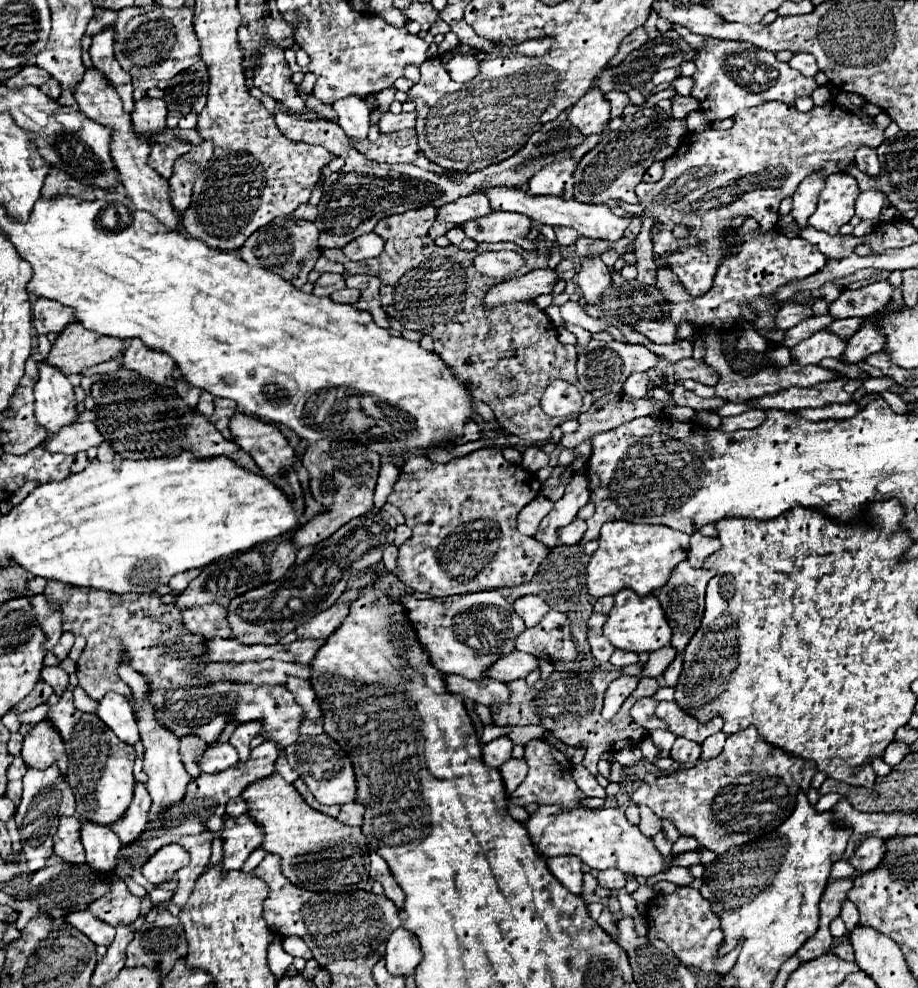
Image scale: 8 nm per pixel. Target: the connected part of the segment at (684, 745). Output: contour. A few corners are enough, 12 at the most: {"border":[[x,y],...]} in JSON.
{"border":[[677,737],[671,757],[679,763],[697,761],[701,745]]}

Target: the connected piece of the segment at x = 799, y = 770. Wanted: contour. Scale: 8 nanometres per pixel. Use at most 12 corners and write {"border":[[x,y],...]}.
{"border":[[751,725],[631,795],[719,855],[793,813],[813,761]]}

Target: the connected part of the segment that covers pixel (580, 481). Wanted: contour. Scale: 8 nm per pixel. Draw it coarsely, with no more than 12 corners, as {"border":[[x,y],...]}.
{"border":[[575,473],[553,503],[535,539],[557,545],[557,529],[569,525],[589,501],[585,473]]}

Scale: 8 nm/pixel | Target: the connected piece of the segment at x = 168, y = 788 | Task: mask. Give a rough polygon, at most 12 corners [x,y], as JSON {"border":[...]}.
{"border":[[127,657],[117,667],[133,691],[151,817],[183,797],[191,775],[159,719],[151,687]]}

